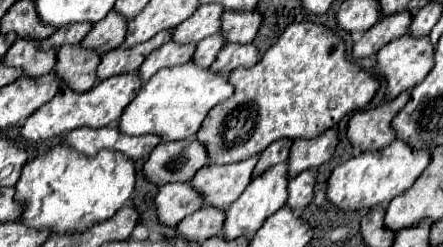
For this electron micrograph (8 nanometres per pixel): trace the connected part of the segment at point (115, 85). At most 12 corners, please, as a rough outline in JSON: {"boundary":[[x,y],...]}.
{"boundary":[[111,76],[83,94],[63,88],[27,118],[41,144],[119,120],[143,82]]}

